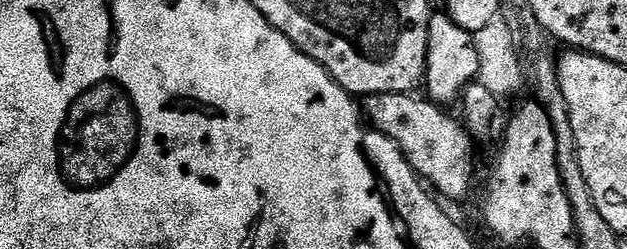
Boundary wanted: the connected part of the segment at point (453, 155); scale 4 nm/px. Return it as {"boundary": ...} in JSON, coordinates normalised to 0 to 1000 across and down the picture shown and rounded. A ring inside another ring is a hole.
{"boundary":[[[649,369],[598,378],[581,390],[573,434],[595,526],[611,534],[632,578],[673,727],[691,735],[716,803],[735,803],[754,739],[756,550],[730,470],[727,482],[715,466],[710,454],[715,446],[681,394],[663,402],[662,390]]]}

